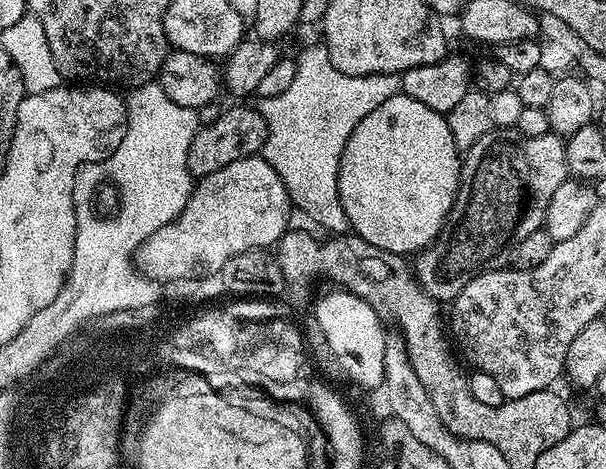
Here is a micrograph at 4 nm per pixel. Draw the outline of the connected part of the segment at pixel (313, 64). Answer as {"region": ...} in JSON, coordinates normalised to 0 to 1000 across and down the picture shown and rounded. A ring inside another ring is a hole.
{"region":[[[531,98],[513,100],[500,119],[492,119],[487,136],[483,181],[449,211],[432,213],[431,235],[441,262],[441,299],[434,305],[432,337],[457,360],[467,380],[480,431],[488,443],[502,448],[535,482],[543,497],[566,497],[576,478],[566,433],[559,424],[559,354],[566,350],[566,320],[573,313],[573,294],[589,275],[594,258],[622,224],[642,215],[642,207],[660,200],[658,160],[571,160],[546,136],[538,107]]]}

